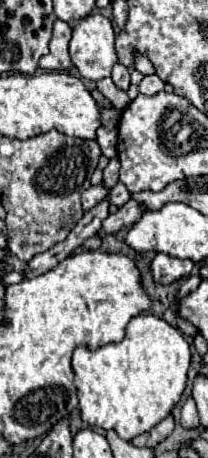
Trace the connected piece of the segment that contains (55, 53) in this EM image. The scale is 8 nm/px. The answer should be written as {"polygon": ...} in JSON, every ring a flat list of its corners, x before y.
{"polygon":[[66,21,54,23,54,35,50,41,50,53,40,57,40,67,46,71,68,71,72,67,70,55,68,55,68,41,70,41,72,29]]}

